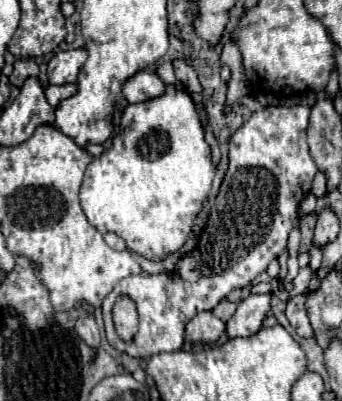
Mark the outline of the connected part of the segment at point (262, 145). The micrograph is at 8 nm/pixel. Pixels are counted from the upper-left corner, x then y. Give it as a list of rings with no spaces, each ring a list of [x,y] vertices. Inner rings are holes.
[[[266,106],[260,112],[254,112],[250,120],[236,130],[236,134],[230,138],[230,166],[224,176],[224,182],[220,186],[220,194],[216,198],[216,206],[210,212],[208,224],[200,234],[200,244],[196,250],[186,254],[178,262],[178,278],[172,278],[170,274],[138,274],[128,276],[116,284],[116,288],[106,296],[102,302],[102,314],[106,324],[106,336],[108,342],[134,358],[148,358],[156,352],[174,352],[180,350],[184,344],[184,326],[190,318],[194,318],[198,312],[212,310],[222,298],[226,298],[234,288],[248,286],[258,274],[262,274],[272,260],[276,260],[288,244],[290,232],[300,224],[300,202],[310,192],[312,178],[318,172],[306,142],[306,128],[308,128],[308,116],[310,106]],[[128,296],[134,300],[138,310],[138,332],[130,342],[124,342],[118,338],[112,322],[112,306],[116,298]]]

